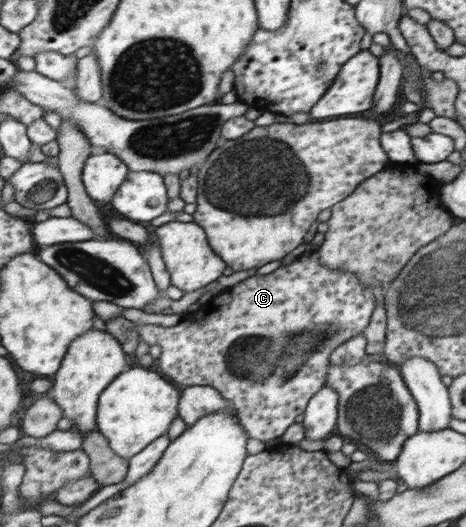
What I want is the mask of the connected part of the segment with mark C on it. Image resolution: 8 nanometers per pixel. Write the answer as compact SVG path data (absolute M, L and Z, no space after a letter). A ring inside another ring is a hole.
M318 250L313 251L308 256L297 257L288 265L280 266L270 274L251 276L233 287L218 293L212 297L208 302L202 305L198 311L184 316L174 326L162 327L161 325L145 324L140 326L140 340L150 345L159 345L161 351L158 358L159 367L162 374L172 379L177 384L185 384L186 386L194 385L212 385L215 389L219 389L222 394L229 401L232 402L233 407L237 410L237 416L241 424L246 428L246 431L253 439L259 439L263 443L272 441L281 437L295 421L301 413L305 413L312 397L328 383L329 364L332 353L349 341L352 337L357 337L364 333L369 327L375 311L375 295L371 290L371 286L364 284L357 274L353 272L346 272L343 270L336 270L321 263L320 253Z

